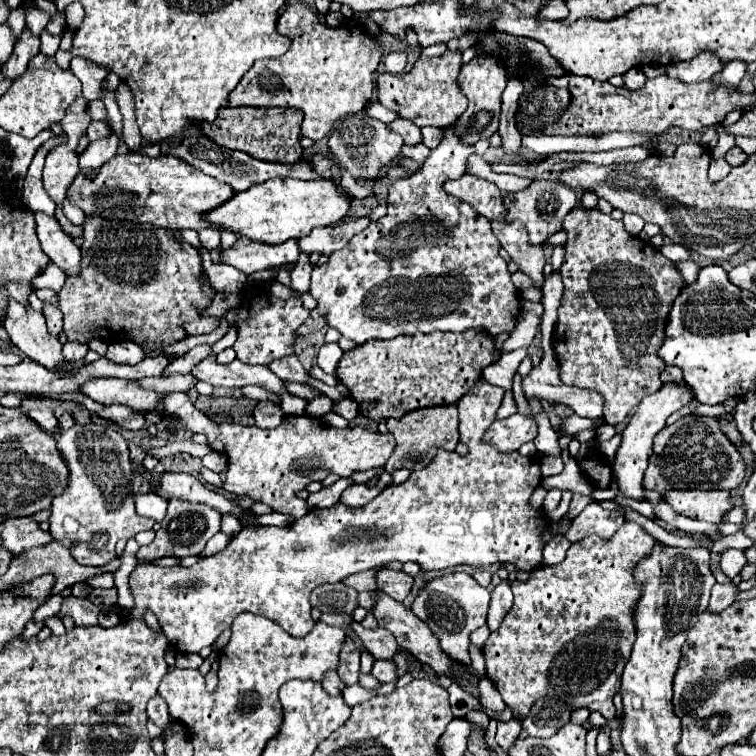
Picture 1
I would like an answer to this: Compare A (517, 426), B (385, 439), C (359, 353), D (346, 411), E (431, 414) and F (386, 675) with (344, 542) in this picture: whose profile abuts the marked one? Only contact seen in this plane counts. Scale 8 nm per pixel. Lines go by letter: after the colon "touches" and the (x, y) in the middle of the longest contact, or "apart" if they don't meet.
A: touches (491, 445)
B: touches (303, 515)
C: touches (469, 389)
D: apart
E: touches (433, 457)
F: apart

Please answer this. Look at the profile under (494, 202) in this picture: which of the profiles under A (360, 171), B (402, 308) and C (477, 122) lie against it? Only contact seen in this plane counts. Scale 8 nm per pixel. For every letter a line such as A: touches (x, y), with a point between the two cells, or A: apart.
A: apart
B: touches (463, 200)
C: apart

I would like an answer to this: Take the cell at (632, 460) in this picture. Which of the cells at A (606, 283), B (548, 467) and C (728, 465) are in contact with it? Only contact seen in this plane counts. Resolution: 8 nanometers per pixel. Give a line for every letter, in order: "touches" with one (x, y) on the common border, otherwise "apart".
A: touches (646, 396)
B: apart
C: touches (649, 457)

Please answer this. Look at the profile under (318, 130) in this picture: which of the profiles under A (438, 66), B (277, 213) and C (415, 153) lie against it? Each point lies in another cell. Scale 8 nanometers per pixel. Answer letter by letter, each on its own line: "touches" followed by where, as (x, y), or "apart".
A: touches (374, 83)
B: apart
C: apart

